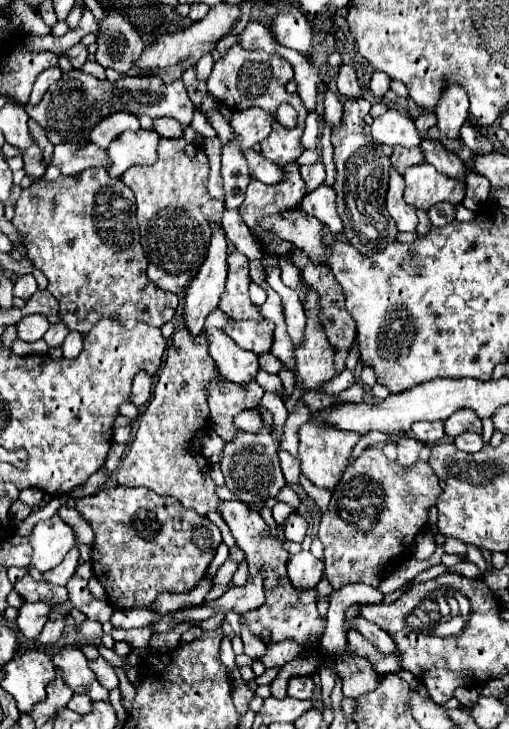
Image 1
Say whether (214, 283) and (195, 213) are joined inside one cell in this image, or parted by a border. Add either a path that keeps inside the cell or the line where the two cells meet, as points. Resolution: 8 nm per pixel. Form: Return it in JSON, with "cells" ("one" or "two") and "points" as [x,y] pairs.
{"cells":"two","points":[[182,298],[186,294],[190,282],[197,276],[198,270],[205,262],[206,252],[212,237],[210,220],[219,223]]}

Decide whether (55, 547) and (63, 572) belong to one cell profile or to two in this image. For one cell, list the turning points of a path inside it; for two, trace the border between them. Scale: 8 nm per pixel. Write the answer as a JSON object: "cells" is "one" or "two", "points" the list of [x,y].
{"cells":"two","points":[[44,574],[47,571],[53,570],[61,561],[63,561],[63,559],[67,556],[67,553],[69,553],[69,551],[75,546]]}

